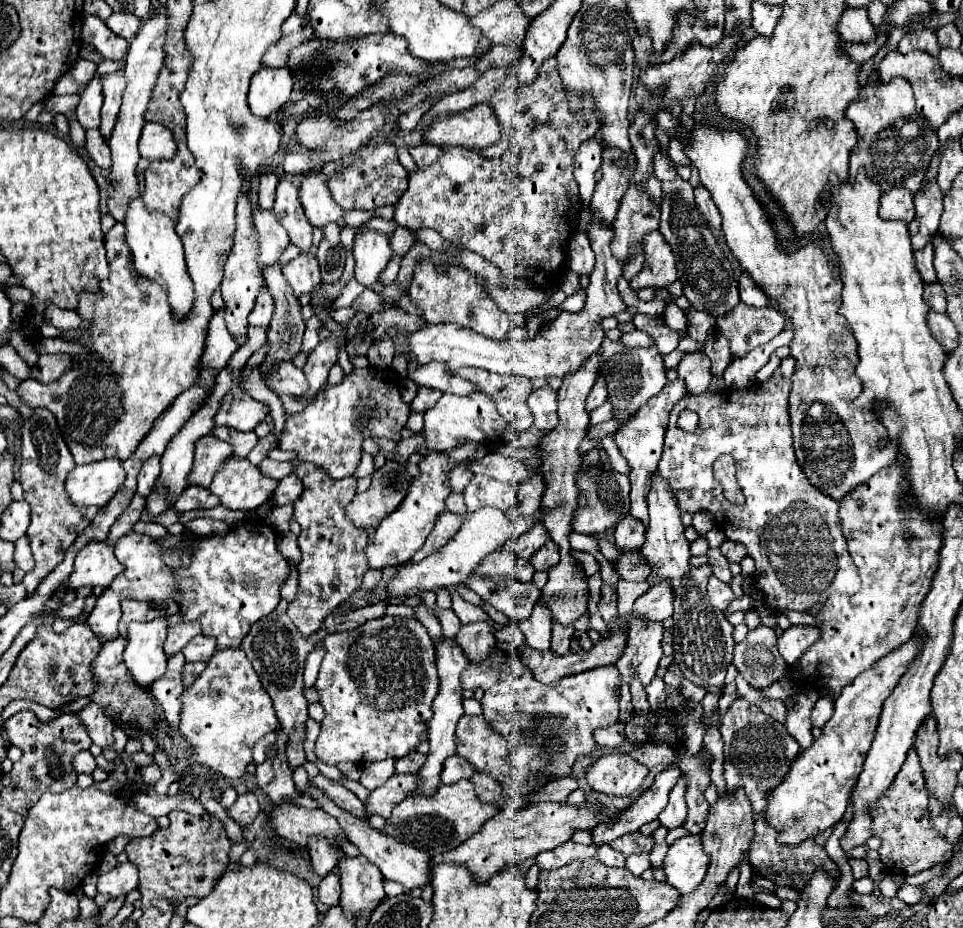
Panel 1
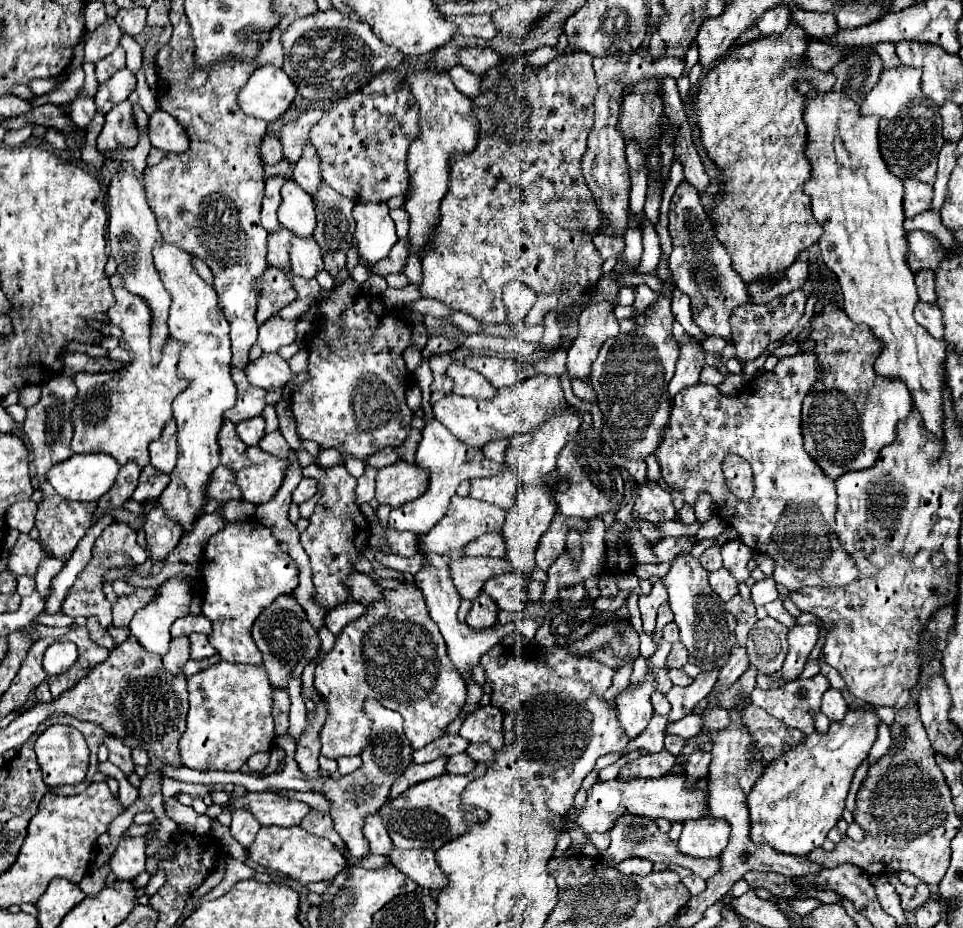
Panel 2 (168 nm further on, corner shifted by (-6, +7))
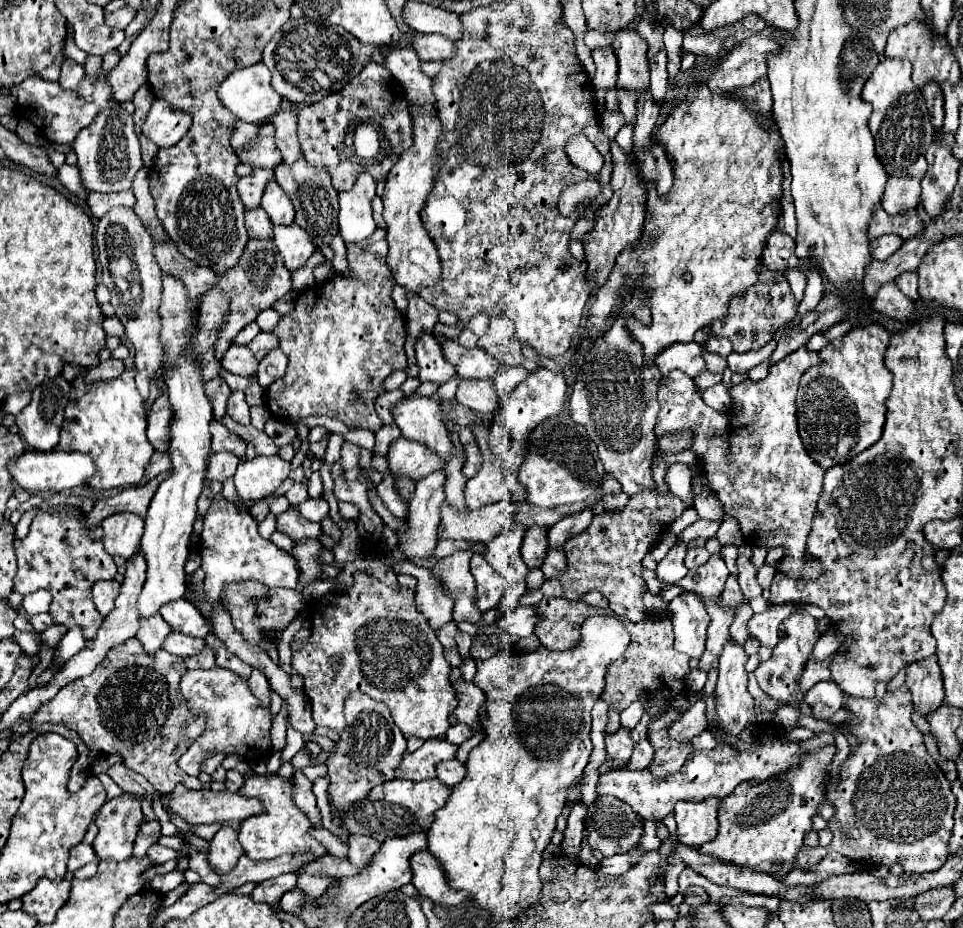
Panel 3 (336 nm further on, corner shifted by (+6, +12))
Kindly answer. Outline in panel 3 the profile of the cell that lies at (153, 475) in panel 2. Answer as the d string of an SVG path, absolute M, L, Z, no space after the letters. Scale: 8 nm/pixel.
M154 451L152 459L150 459L148 467L146 467L144 483L150 481L150 479L154 479L154 477L158 477L160 473L164 473L164 471L168 471L168 469L170 469L170 459L168 459L168 455L166 455L166 453L158 453L158 451Z

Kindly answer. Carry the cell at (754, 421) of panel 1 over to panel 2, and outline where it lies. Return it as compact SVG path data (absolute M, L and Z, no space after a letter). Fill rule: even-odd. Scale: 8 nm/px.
M802 352L780 358L776 372L764 372L738 396L722 396L712 384L694 384L690 388L684 388L672 398L668 432L656 452L656 462L660 464L660 474L664 482L680 490L684 494L684 500L692 506L700 492L708 492L716 502L718 516L738 530L740 540L754 552L768 554L776 560L774 580L788 590L820 586L824 584L822 580L830 580L830 586L846 586L858 576L854 560L844 552L844 548L840 548L840 542L836 540L836 534L832 530L836 512L836 484L804 450L800 410L804 396L818 378L818 372L818 358L812 352ZM730 454L744 458L752 466L754 498L750 502L738 500L726 486L722 462Z

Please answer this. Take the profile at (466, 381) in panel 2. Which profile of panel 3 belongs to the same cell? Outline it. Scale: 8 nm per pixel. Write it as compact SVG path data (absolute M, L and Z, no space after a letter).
M460 379L456 401L480 413L498 413L500 411L500 399L496 395L492 379L486 379L486 381Z

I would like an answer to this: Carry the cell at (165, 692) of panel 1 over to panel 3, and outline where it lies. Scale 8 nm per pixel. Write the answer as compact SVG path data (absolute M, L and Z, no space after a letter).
M158 613L158 615L152 615L148 619L140 619L140 629L138 629L136 637L142 641L144 651L148 651L152 655L154 651L158 651L162 647L164 639L168 637L170 631L172 629L168 627L168 623L164 623L162 615Z

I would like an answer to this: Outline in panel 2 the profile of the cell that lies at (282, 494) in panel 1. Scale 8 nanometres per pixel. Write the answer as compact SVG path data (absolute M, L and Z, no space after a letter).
M302 478L302 482L298 484L298 488L296 488L296 490L294 490L294 494L292 494L292 502L302 504L302 502L310 500L310 498L314 496L314 492L316 492L314 480L312 480L312 478Z

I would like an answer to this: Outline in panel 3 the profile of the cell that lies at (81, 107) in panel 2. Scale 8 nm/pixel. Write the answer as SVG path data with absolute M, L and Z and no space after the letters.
M66 59L62 65L62 73L60 73L60 87L64 87L66 91L76 91L76 87L80 85L80 81L84 79L84 67L74 63L72 59Z

